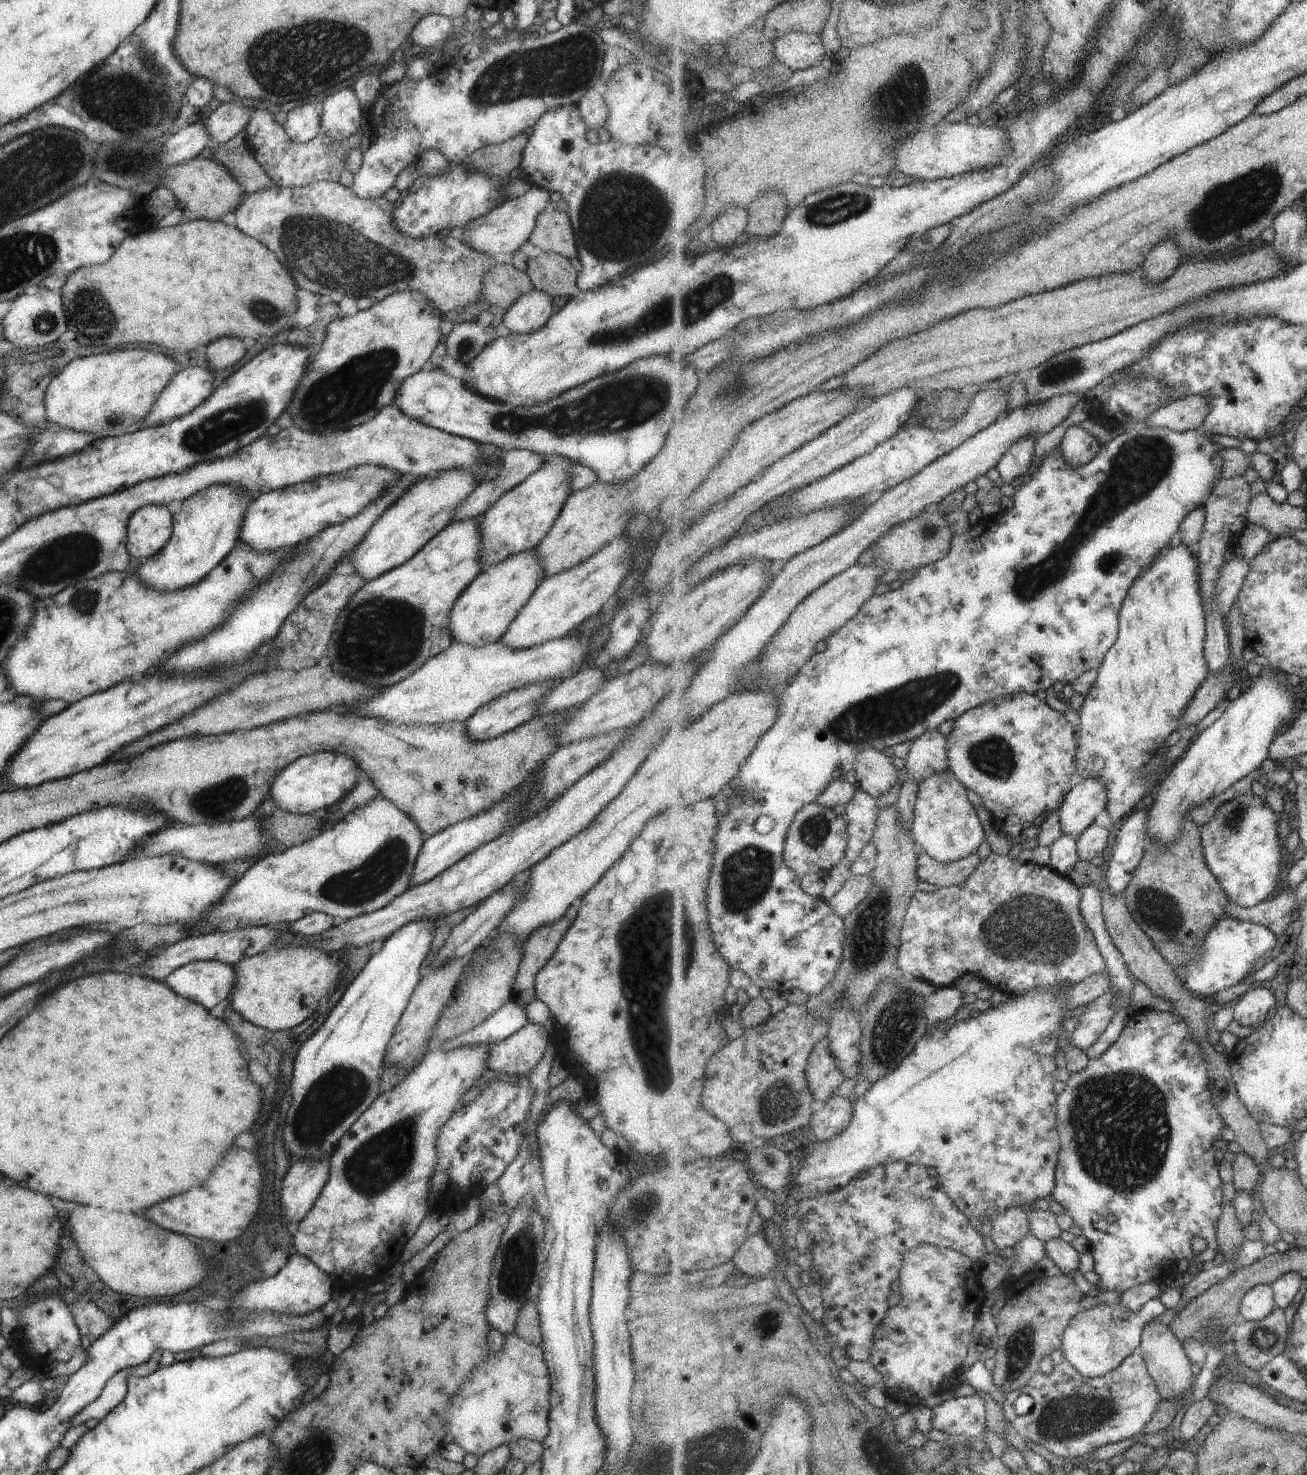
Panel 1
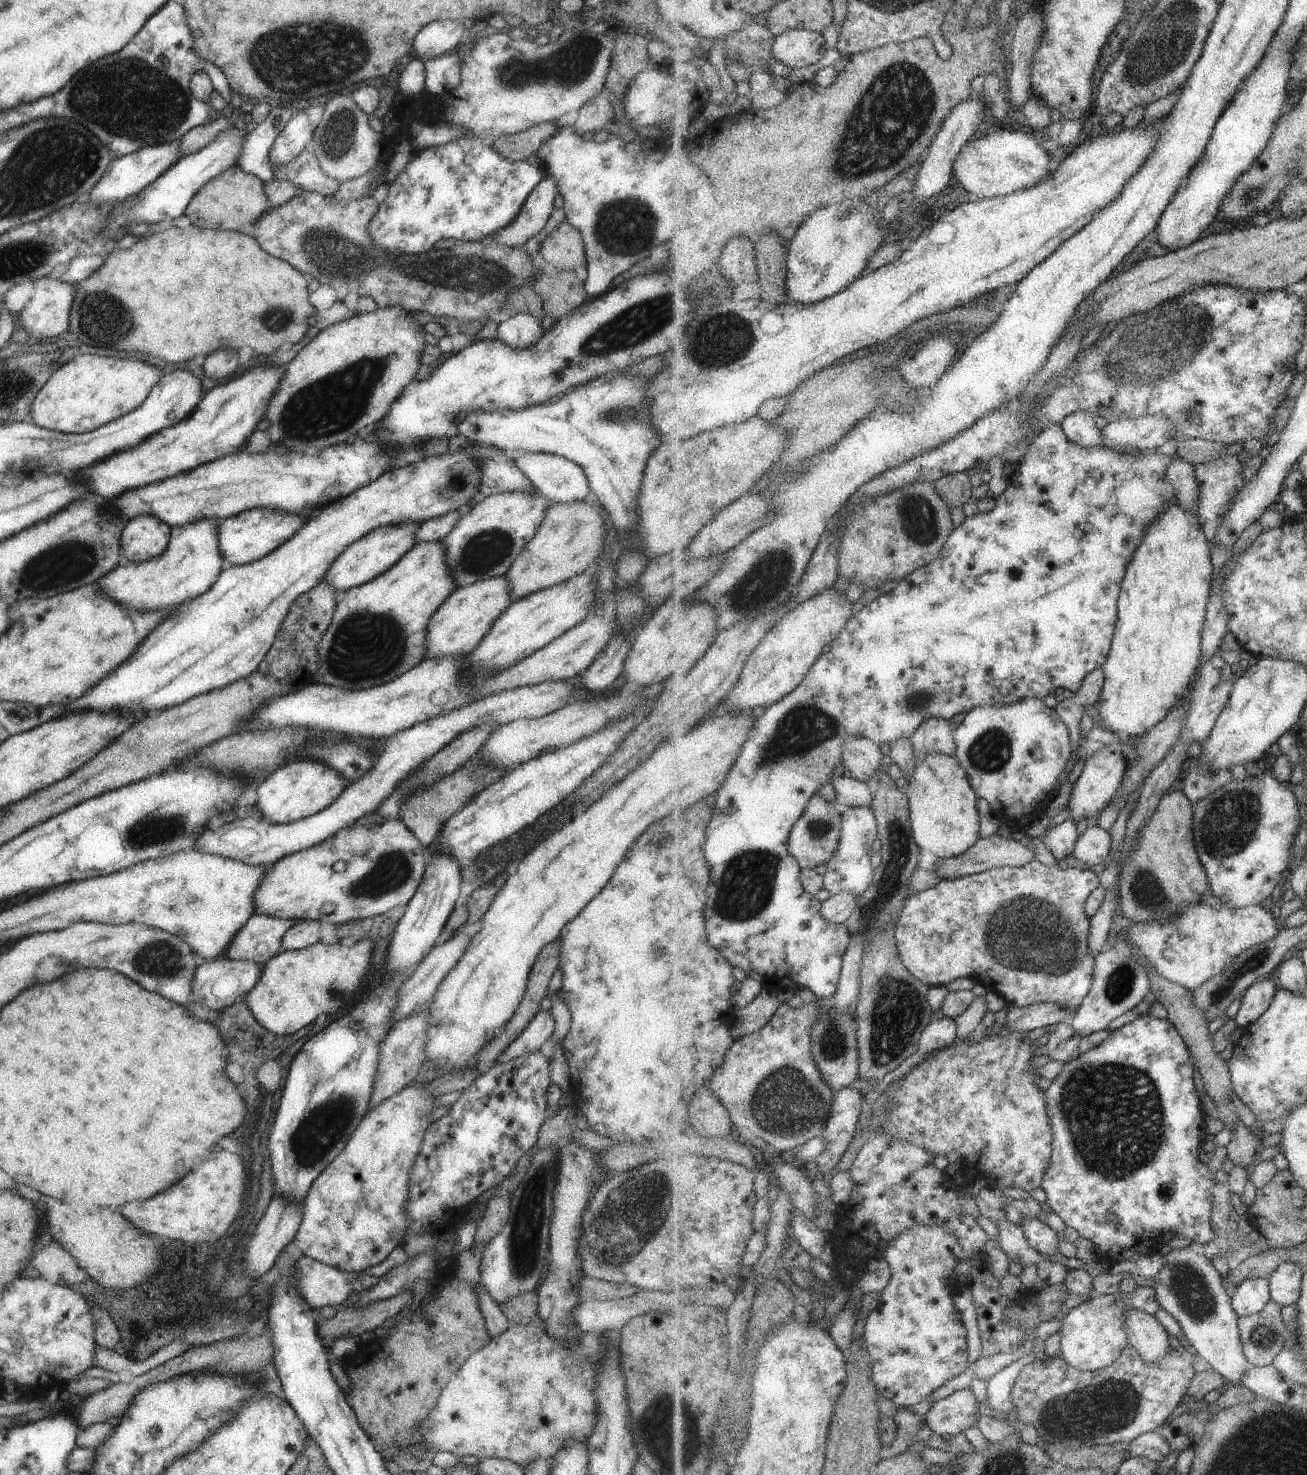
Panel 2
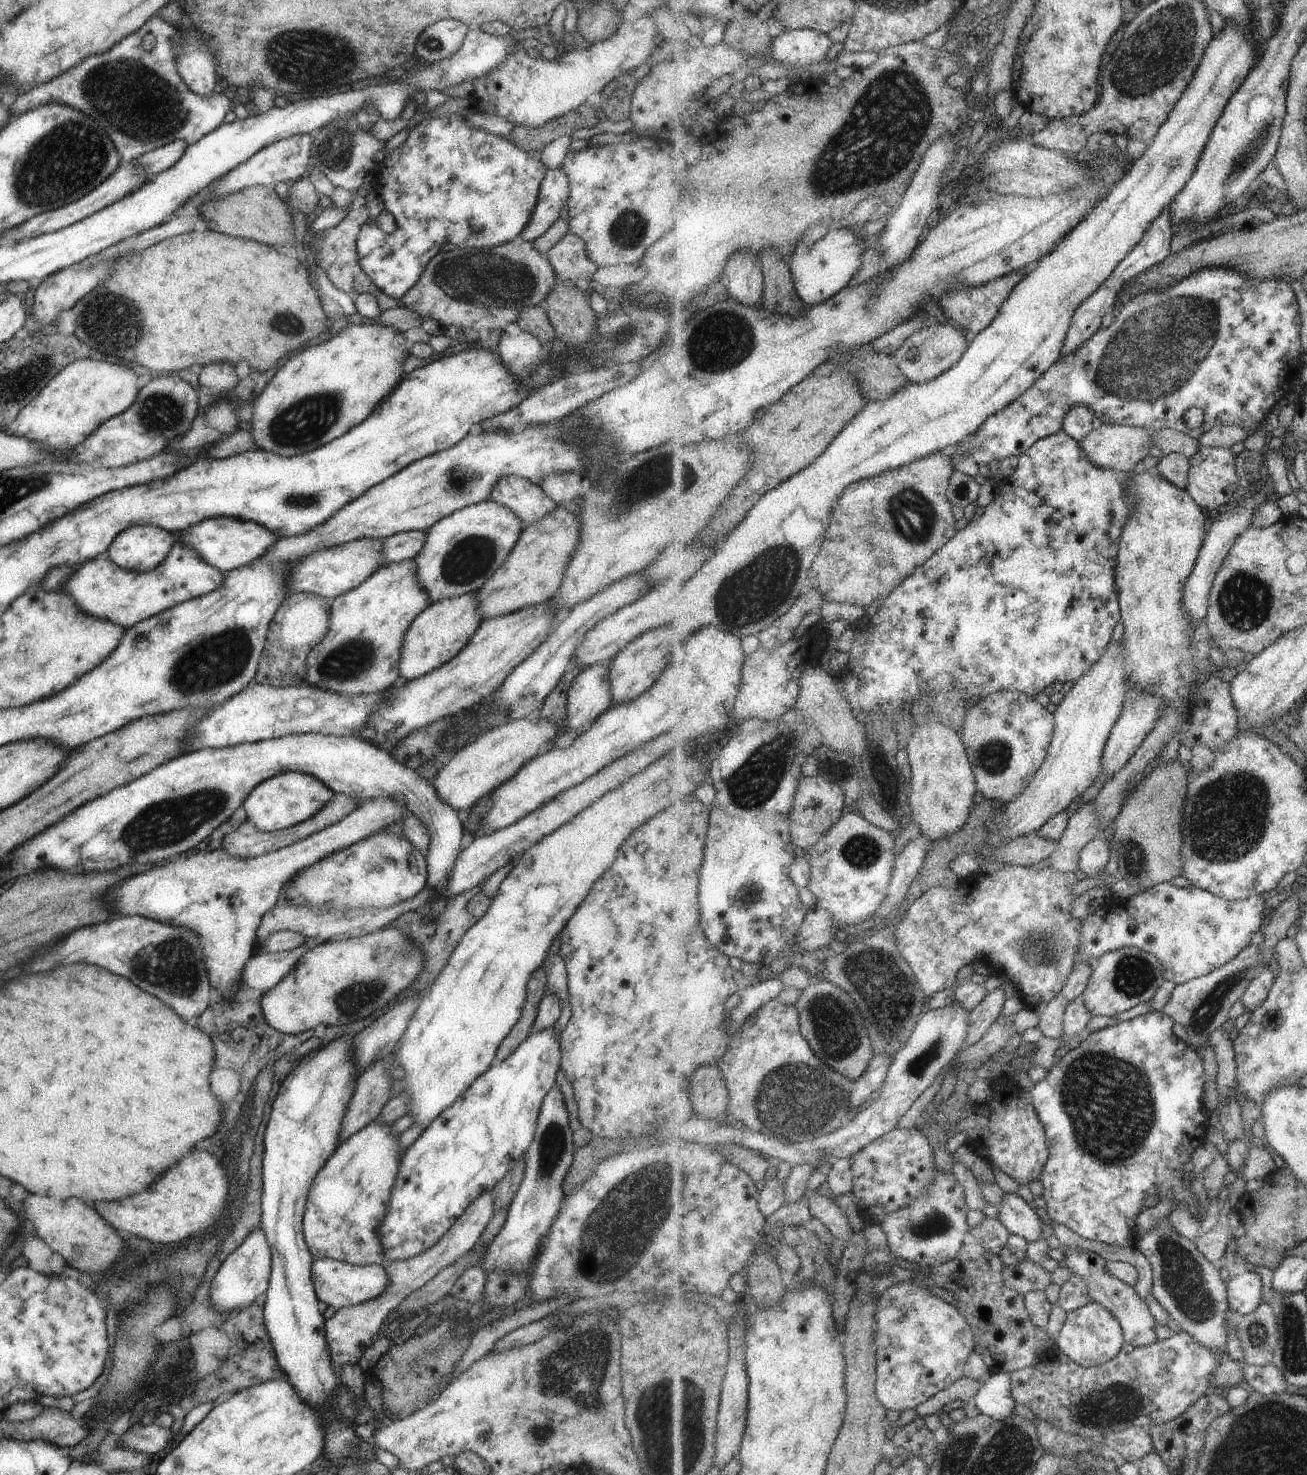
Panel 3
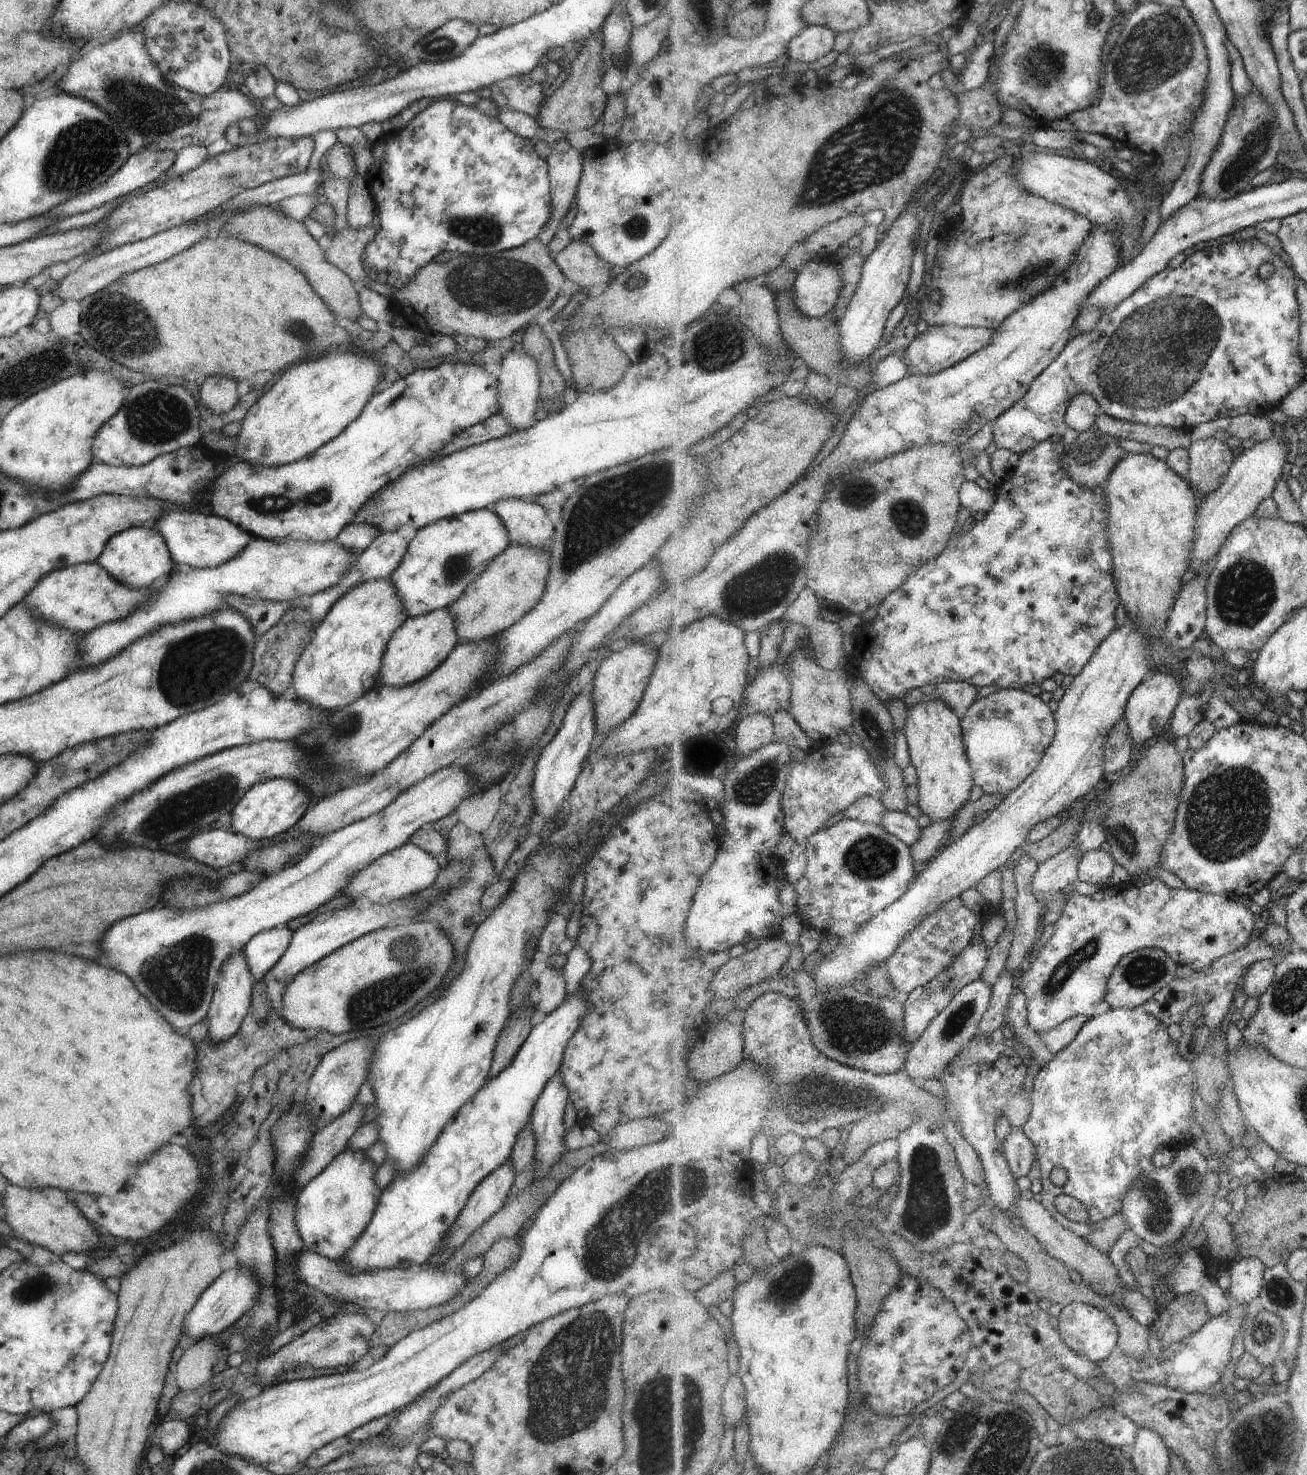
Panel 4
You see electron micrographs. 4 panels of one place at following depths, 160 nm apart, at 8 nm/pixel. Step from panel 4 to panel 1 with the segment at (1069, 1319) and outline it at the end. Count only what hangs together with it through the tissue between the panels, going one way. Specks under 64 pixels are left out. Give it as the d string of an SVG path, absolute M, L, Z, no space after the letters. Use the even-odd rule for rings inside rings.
M1160 1298L1147 1302L1139 1312L1131 1312L1121 1303L1084 1309L1071 1319L1063 1333L1062 1352L1065 1360L1085 1377L1096 1379L1105 1376L1118 1369L1133 1353L1139 1352L1145 1324L1163 1316L1167 1309Z

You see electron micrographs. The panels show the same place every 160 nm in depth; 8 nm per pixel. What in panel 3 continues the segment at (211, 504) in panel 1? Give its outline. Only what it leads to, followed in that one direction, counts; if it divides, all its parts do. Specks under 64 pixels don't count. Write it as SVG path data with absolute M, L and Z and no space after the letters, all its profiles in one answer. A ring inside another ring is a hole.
M176 540L163 562L153 570L131 572L115 566L111 560L91 559L75 568L75 572L67 578L68 581L57 591L67 593L76 609L82 613L128 629L144 618L215 590L222 583L223 577L220 570L205 564L189 546L183 546Z

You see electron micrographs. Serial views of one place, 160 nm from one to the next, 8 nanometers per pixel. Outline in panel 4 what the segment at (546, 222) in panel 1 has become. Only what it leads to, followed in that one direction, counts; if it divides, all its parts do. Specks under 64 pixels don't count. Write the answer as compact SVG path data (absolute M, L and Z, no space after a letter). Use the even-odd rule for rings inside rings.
M571 240L552 259L564 278L572 280L587 291L593 285L609 282L612 264L601 260L586 242Z

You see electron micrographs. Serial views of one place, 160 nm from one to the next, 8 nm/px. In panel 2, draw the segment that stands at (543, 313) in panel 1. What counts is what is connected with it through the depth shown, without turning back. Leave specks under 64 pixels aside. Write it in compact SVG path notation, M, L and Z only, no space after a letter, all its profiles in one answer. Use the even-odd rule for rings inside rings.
M516 312L512 317L498 323L496 338L514 349L532 346L543 334L540 321L529 313Z

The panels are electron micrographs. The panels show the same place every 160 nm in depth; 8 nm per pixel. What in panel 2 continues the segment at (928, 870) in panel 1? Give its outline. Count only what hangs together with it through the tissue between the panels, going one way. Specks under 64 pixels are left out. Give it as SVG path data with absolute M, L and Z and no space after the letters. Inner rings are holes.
M993 834L985 839L979 839L977 844L965 854L950 859L939 859L934 863L933 868L943 879L953 880L982 873L997 867L1020 867L1033 862L1036 859L1035 845L1026 846L1025 840L1020 842L1015 839L1001 838Z

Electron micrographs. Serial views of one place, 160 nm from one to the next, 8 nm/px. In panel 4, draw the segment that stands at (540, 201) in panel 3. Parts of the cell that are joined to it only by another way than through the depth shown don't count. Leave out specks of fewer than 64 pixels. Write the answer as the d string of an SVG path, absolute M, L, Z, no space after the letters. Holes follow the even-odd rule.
M573 147L566 152L553 151L547 155L550 182L550 213L535 238L546 244L562 227L563 218L573 202L582 169L582 153Z

